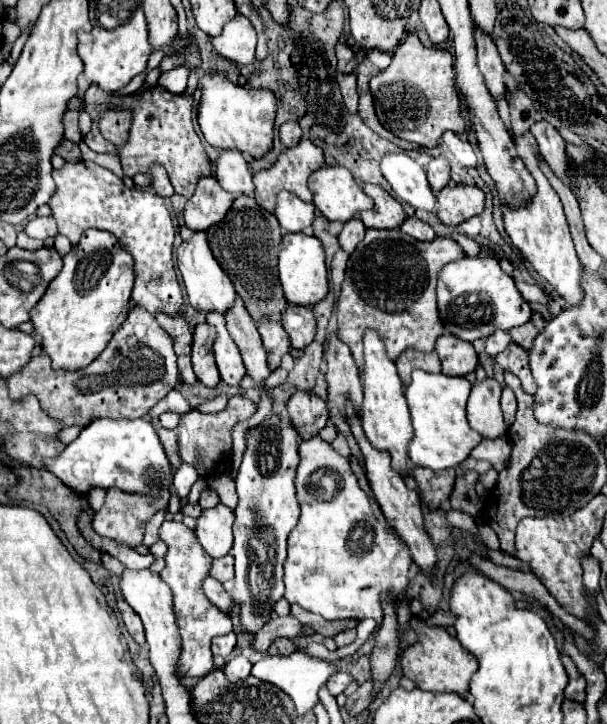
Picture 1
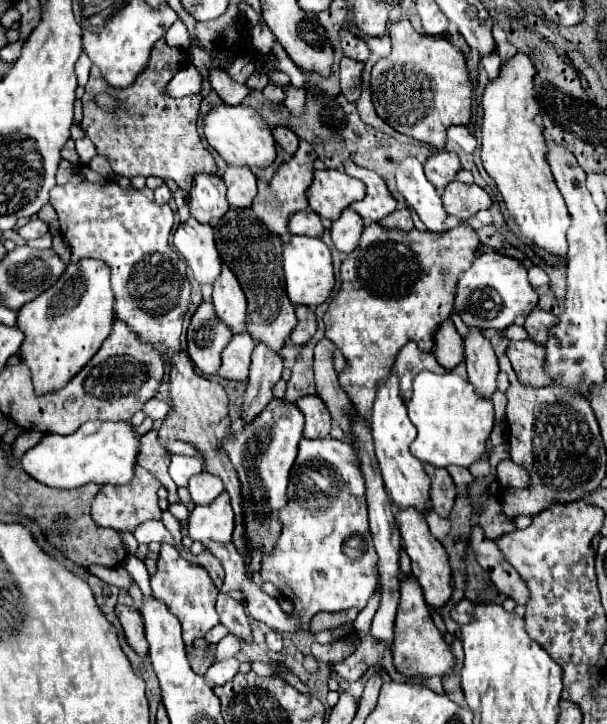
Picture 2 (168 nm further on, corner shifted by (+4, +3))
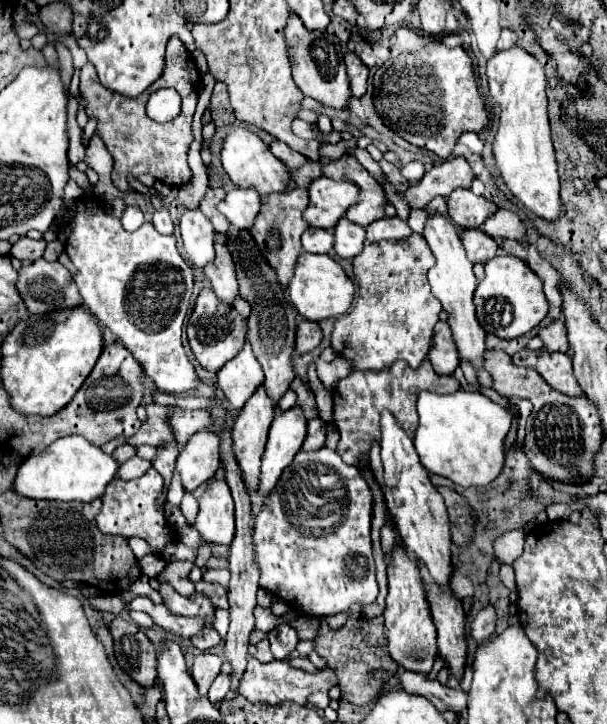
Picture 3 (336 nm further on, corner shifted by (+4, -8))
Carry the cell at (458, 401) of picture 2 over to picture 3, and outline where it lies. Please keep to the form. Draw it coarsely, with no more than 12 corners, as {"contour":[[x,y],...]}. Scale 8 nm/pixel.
{"contour":[[481,392],[417,398],[421,464],[459,486],[503,468],[507,408]]}

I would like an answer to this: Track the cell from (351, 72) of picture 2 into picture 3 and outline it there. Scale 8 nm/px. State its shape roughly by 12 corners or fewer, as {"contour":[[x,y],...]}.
{"contour":[[351,52],[345,54],[353,98],[367,92],[367,66]]}

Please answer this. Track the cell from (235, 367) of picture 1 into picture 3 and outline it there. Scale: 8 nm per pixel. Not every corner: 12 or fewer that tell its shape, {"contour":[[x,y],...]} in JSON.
{"contour":[[249,344],[217,372],[235,410],[261,386],[263,370]]}

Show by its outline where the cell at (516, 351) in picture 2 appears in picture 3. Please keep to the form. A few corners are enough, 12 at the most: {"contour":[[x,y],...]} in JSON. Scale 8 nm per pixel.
{"contour":[[545,348],[513,354],[561,394],[583,396],[571,358]]}

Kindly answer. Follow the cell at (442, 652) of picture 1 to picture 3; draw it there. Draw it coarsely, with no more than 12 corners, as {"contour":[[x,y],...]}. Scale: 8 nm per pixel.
{"contour":[[395,548],[387,566],[389,654],[429,674],[435,626],[417,562]]}

